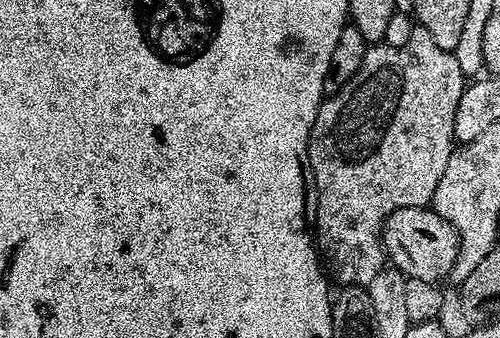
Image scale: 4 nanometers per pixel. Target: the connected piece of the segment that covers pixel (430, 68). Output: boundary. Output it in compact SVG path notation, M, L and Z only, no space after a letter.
M419 24L413 25L412 35L406 47L408 62L376 62L376 50L369 48L362 60L362 68L352 80L341 86L340 90L331 96L325 97L320 103L320 111L312 125L310 140L308 141L307 169L310 171L310 182L316 185L316 218L314 214L314 241L318 247L318 253L330 275L333 283L340 282L341 287L363 286L365 288L378 276L378 272L385 269L386 255L384 244L380 240L382 224L398 208L414 208L415 206L427 207L434 196L434 188L438 188L438 180L442 180L442 172L446 172L446 164L450 160L454 149L454 116L458 112L458 100L462 100L462 92L466 85L466 76L462 68L458 68L458 60L455 53L450 50L438 48L434 44L434 36L426 32Z

